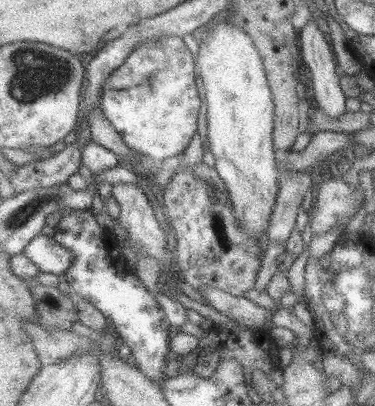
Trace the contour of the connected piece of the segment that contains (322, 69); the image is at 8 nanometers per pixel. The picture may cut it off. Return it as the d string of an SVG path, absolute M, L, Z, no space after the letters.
M312 17L297 34L300 39L299 52L302 54L304 64L309 68L313 97L317 107L326 116L338 118L340 114L346 112L344 107L346 97L340 89L338 75L334 73L336 64L324 34L320 32L316 20Z

